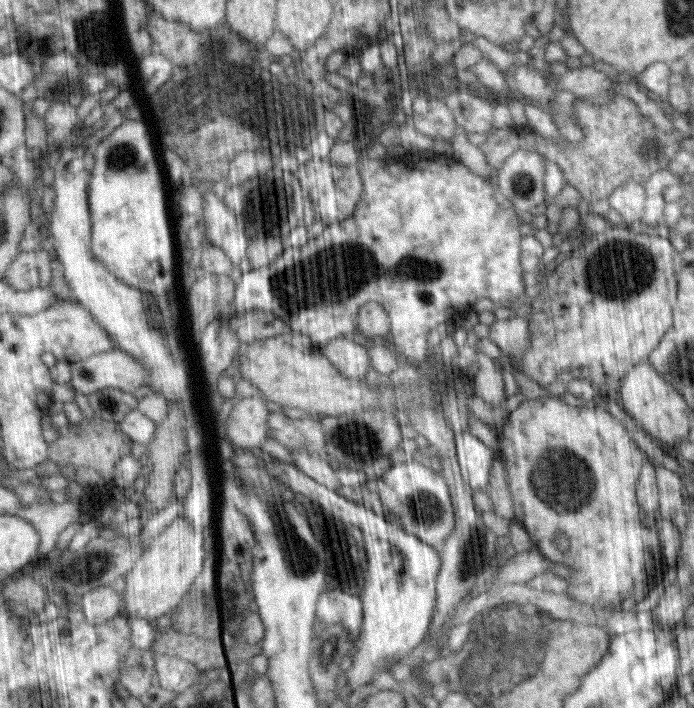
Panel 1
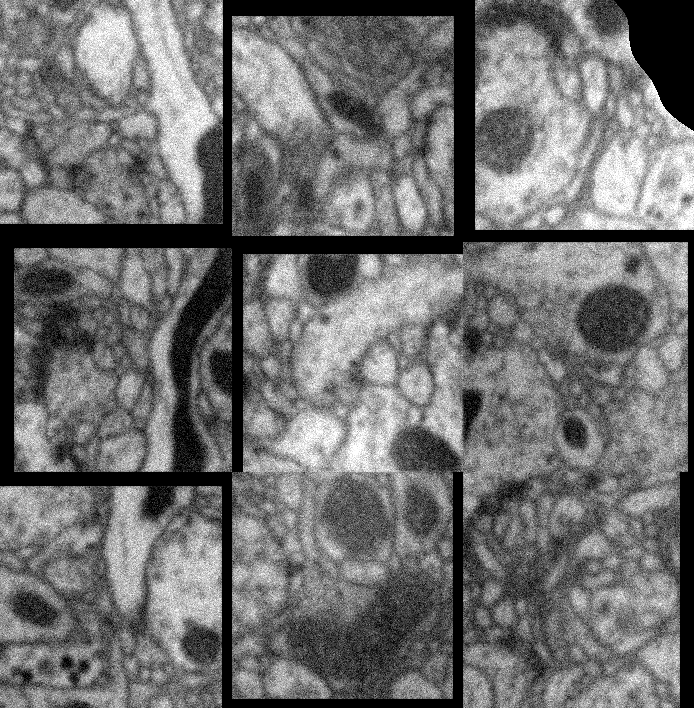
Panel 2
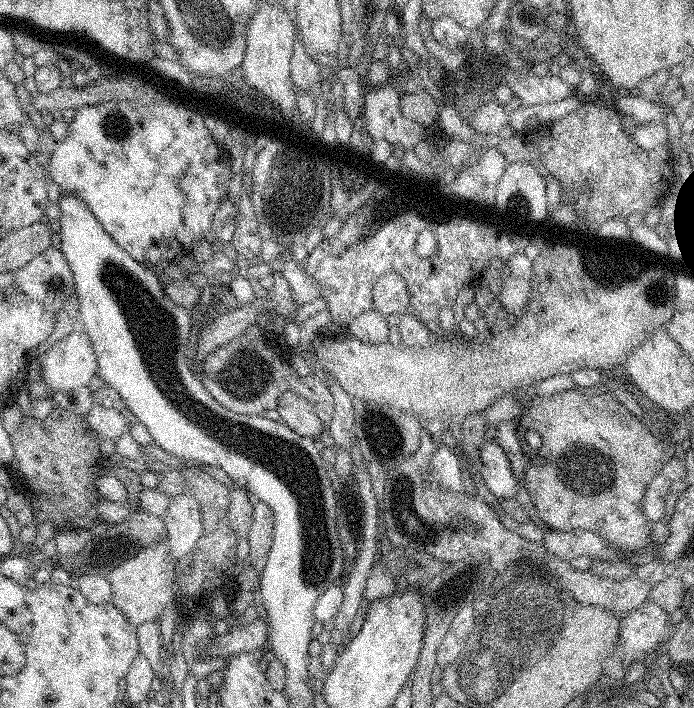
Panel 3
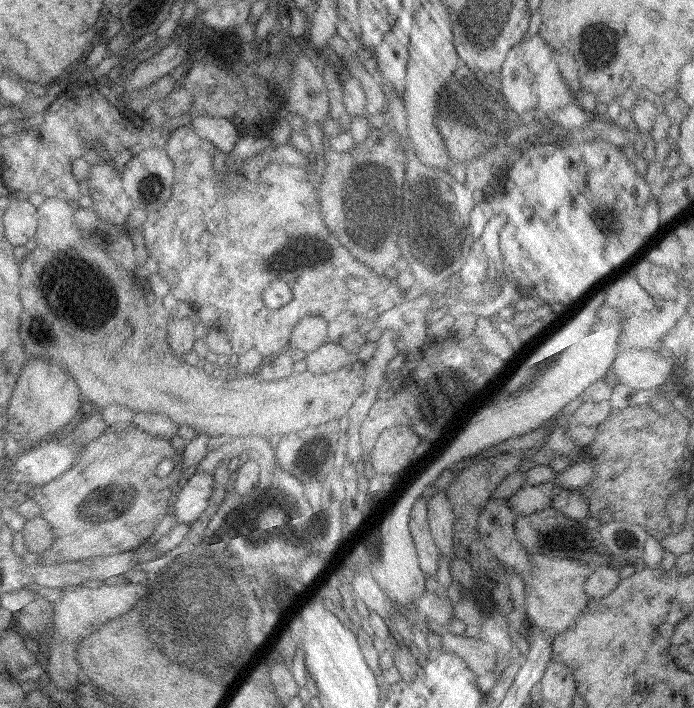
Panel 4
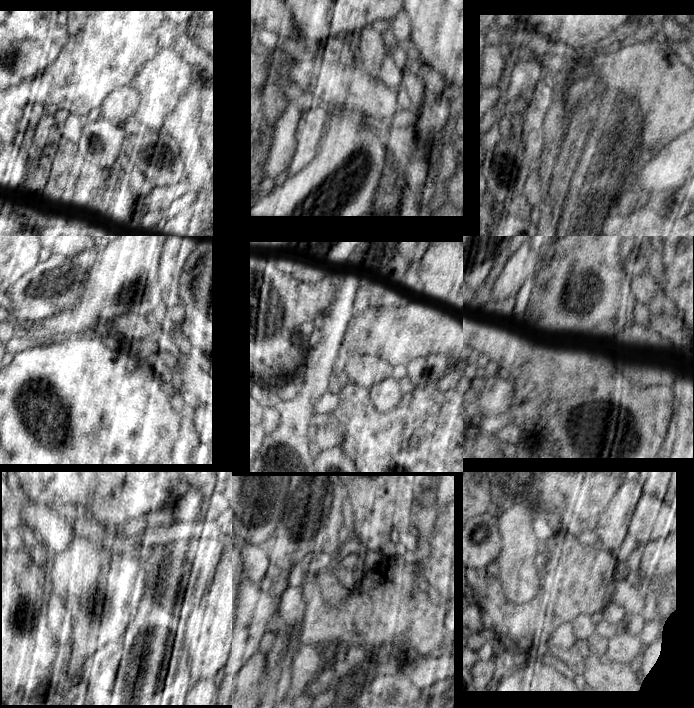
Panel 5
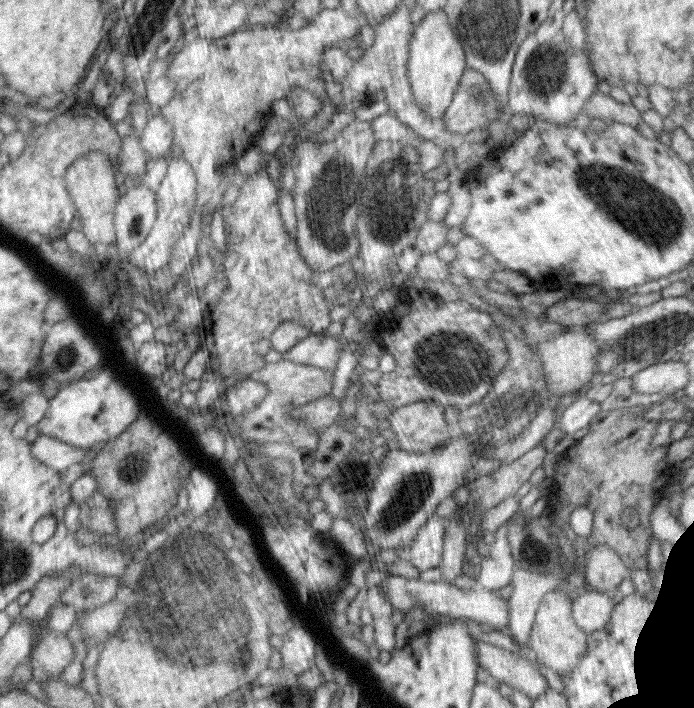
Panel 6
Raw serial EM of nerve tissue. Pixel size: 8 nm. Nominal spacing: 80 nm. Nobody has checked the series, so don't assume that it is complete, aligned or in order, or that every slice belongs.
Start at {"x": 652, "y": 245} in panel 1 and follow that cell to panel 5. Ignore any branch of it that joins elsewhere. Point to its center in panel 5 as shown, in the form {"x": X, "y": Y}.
{"x": 567, "y": 385}

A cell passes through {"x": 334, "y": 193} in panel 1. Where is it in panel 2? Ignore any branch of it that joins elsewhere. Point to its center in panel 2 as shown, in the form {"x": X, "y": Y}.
{"x": 424, "y": 505}

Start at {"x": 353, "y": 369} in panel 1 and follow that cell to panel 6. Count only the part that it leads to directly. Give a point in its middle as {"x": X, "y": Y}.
{"x": 316, "y": 350}

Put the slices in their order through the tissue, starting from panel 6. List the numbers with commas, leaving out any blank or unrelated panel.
6, 5, 4, 3, 2, 1

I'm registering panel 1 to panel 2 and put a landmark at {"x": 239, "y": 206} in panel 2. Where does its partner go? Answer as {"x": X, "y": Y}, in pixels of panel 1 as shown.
{"x": 313, "y": 526}

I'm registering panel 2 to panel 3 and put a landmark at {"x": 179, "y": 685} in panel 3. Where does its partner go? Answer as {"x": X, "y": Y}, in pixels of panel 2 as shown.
{"x": 42, "y": 117}

